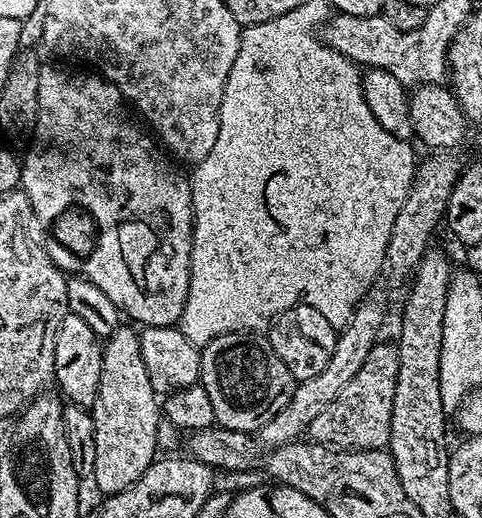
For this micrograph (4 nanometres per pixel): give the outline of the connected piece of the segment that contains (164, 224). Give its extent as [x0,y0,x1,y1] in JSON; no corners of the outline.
[20,63,193,328]

